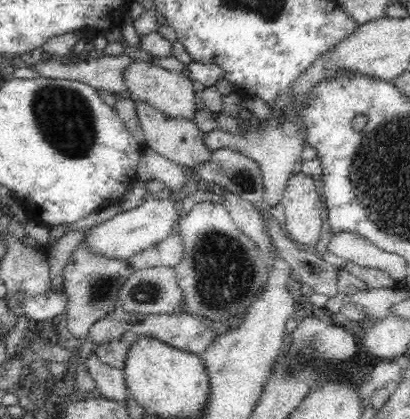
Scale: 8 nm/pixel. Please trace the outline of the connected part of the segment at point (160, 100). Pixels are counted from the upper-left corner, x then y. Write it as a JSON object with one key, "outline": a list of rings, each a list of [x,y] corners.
{"outline":[[[135,61],[125,72],[123,78],[133,101],[147,102],[171,118],[184,118],[194,122],[195,114],[197,114],[195,95],[199,91],[199,87],[183,72],[163,70],[160,66],[149,62]]]}

